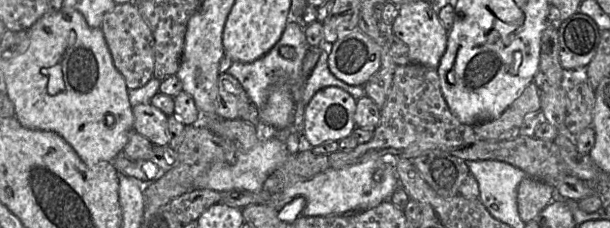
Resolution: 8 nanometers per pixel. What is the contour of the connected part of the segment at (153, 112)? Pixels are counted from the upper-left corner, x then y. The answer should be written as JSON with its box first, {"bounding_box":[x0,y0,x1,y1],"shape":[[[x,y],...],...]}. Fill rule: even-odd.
{"bounding_box":[133,103,168,145],"shape":[[[151,103],[133,107],[134,130],[149,139],[153,145],[168,145],[168,116]]]}

